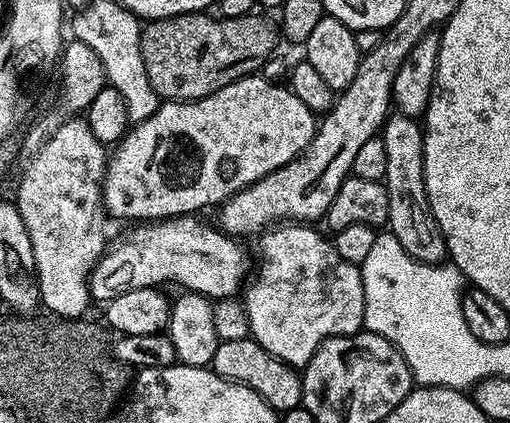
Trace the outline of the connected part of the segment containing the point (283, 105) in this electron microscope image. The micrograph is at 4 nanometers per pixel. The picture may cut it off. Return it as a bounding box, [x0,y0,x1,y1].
[103,76,318,220]

